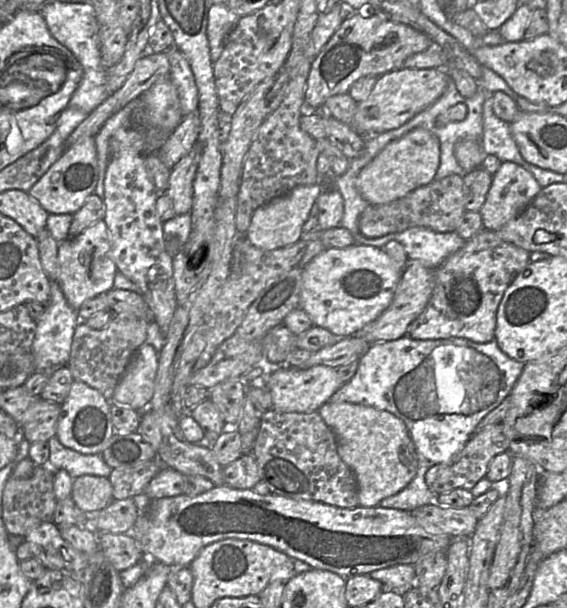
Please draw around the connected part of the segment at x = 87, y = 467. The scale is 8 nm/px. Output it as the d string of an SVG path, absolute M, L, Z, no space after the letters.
M52 437L47 442L50 449L49 467L53 470L64 469L73 479L83 475L108 478L113 470L99 454L82 454L67 448L57 437Z

